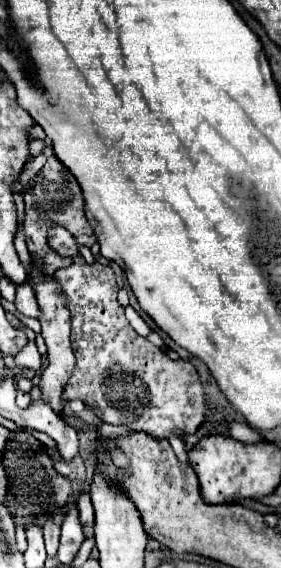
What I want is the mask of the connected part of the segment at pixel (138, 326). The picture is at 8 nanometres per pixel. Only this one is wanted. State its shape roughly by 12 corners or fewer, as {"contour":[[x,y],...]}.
{"contour":[[131,306],[125,308],[129,324],[139,336],[149,336],[151,328]]}

